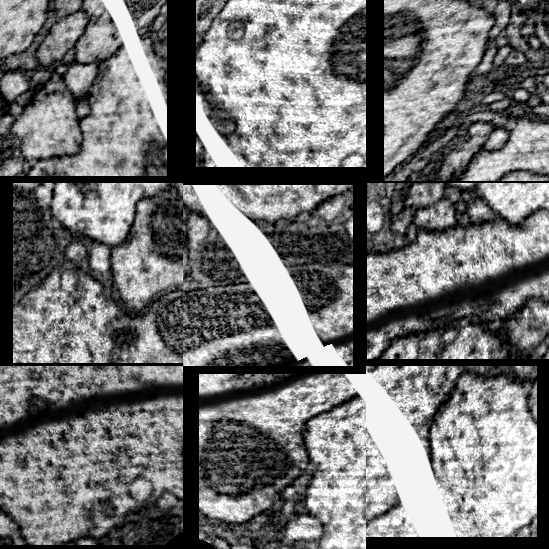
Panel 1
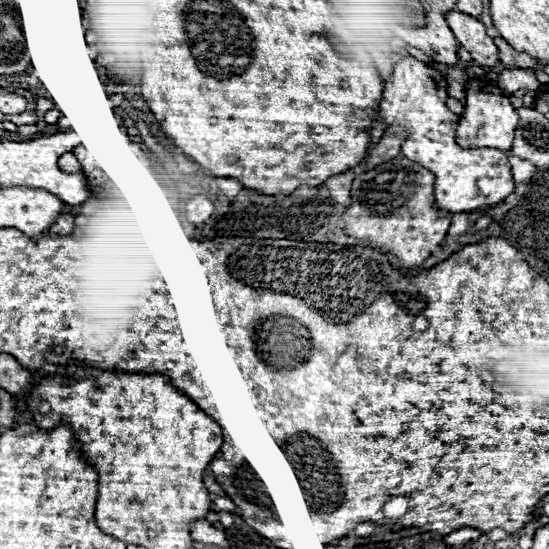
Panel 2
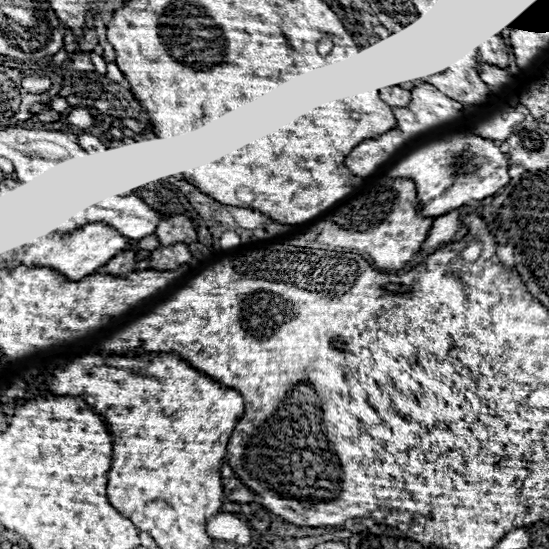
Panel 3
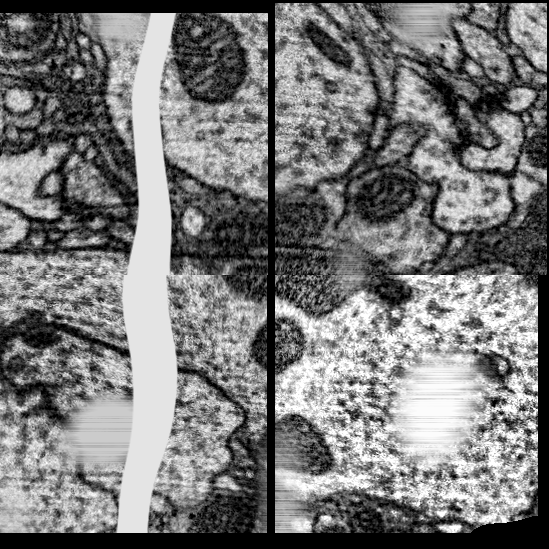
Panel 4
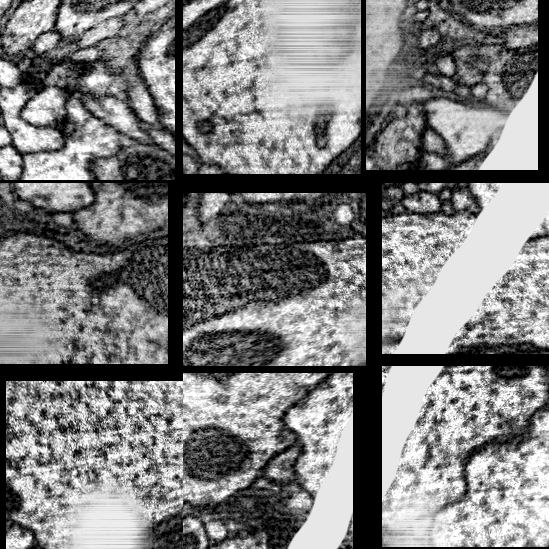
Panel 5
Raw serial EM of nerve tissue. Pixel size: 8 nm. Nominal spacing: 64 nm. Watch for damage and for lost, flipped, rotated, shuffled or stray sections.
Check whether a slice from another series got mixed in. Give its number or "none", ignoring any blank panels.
none

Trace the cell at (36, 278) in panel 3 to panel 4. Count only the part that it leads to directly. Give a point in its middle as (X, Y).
(377, 410)

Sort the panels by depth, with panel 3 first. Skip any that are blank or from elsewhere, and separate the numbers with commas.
3, 1, 2, 4, 5

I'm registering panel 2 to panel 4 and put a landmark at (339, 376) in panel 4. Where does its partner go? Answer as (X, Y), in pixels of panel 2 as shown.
(358, 394)

